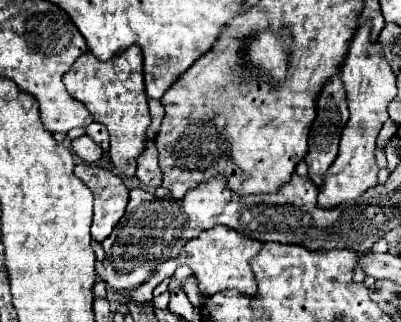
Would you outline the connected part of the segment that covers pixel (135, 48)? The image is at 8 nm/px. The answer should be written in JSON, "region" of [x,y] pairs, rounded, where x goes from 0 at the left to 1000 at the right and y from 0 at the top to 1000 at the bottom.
{"region":[[[327,140],[277,189],[247,189],[232,165],[207,165],[162,227],[157,258],[177,301],[202,314],[242,382],[257,382],[277,419],[272,488],[282,519],[317,550],[337,543],[342,488],[362,463],[362,401],[372,394],[367,289],[357,264],[357,165],[347,140]]]}

